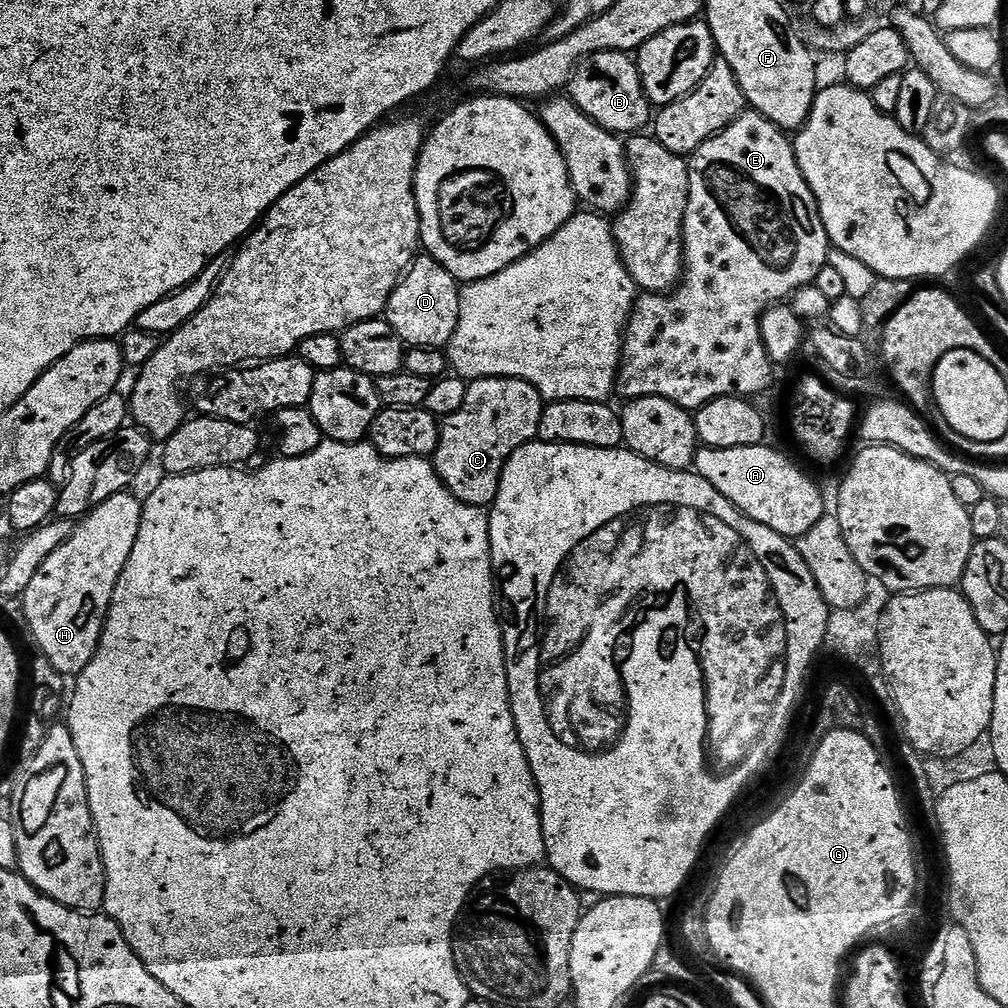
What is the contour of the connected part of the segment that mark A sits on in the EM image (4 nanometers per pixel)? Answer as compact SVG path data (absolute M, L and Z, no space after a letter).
M763 443L737 448L700 446L696 449L694 470L706 478L718 494L730 498L739 512L754 518L754 522L762 522L762 526L770 526L770 530L783 536L799 538L825 516L824 496L819 486L794 461L764 447Z

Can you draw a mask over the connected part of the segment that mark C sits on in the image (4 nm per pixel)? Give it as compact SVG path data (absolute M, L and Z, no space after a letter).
M491 376L485 380L471 381L466 402L462 402L462 410L443 417L438 450L434 457L436 472L450 490L450 494L475 508L487 509L495 502L502 470L514 450L533 443L539 437L545 403L537 388L530 386L530 382L525 380L515 380L509 376Z

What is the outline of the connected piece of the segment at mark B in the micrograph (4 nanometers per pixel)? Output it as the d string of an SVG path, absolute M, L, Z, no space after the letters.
M599 52L587 56L576 65L576 71L568 82L567 95L598 126L617 134L640 134L649 127L654 116L653 105L644 93L642 78L635 59L626 52Z

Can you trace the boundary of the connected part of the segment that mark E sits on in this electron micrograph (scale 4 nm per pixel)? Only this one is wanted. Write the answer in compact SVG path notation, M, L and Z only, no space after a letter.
M745 110L737 120L730 122L726 130L717 136L711 136L700 149L693 152L688 160L688 201L686 202L686 218L684 219L684 275L680 283L667 294L644 294L632 308L632 315L622 332L620 349L620 371L616 374L615 391L628 396L629 401L647 396L661 396L674 402L679 408L695 410L703 404L710 403L723 396L739 396L749 398L759 392L769 391L768 383L772 380L774 365L766 354L766 346L760 333L760 315L774 304L787 301L802 286L816 283L818 270L828 267L828 250L830 241L826 234L826 226L820 217L814 194L802 174L796 161L796 149L783 128L774 126L762 114Z

